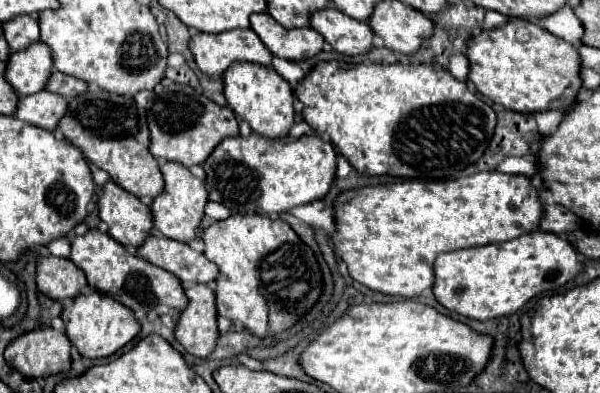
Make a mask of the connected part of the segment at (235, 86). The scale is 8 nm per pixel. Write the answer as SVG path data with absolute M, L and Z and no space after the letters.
M236 61L222 75L224 97L228 107L244 119L254 133L270 139L286 137L294 125L294 93L288 81L284 81L274 69L264 69L264 65L252 65L248 61Z

